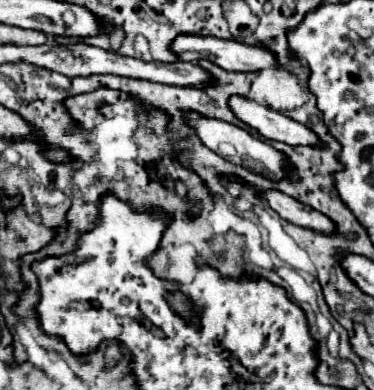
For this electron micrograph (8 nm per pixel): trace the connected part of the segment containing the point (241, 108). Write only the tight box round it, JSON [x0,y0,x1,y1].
[228,96,320,146]

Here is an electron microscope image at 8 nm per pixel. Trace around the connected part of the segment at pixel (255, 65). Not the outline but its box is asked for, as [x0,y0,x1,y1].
[172,34,276,72]

